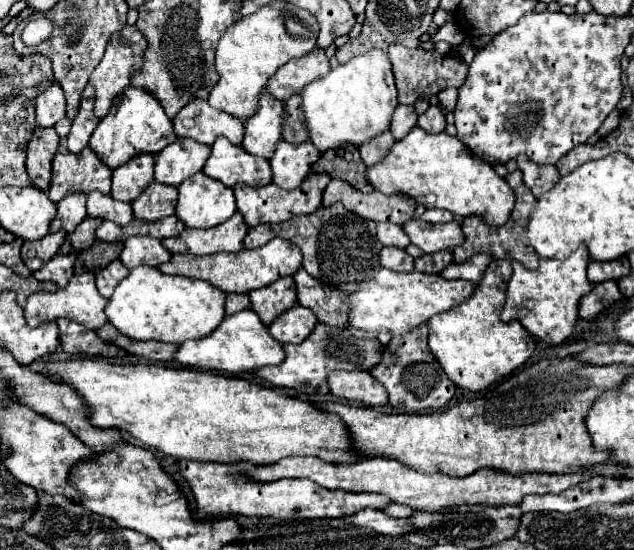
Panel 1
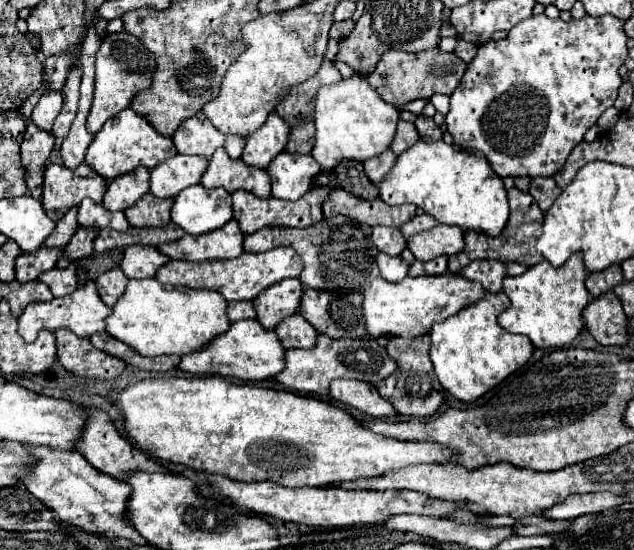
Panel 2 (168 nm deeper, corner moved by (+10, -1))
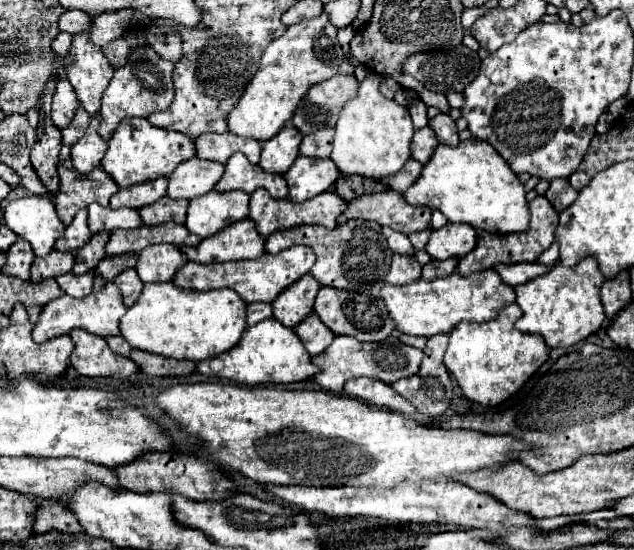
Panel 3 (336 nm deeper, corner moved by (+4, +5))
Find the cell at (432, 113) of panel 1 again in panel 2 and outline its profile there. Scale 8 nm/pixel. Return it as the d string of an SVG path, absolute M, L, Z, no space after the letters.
M420 114L414 124L416 124L416 130L418 130L418 134L420 134L422 140L440 140L442 138L442 130L434 124L432 118Z

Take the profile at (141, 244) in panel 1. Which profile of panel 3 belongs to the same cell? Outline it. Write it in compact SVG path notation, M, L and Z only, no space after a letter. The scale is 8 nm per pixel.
M156 244L140 252L136 272L142 282L172 282L184 262L186 256L172 244Z

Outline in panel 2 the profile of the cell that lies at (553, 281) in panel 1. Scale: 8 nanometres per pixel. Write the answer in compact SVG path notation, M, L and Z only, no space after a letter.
M574 252L562 266L552 266L550 262L540 262L528 268L522 276L504 278L504 294L510 298L510 306L498 316L502 328L514 334L524 334L532 340L536 348L560 348L572 342L582 330L582 310L590 302L588 290L584 286L586 268L582 254Z

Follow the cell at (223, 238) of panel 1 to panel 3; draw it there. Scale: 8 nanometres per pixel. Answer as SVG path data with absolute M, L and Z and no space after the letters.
M242 220L226 230L222 230L218 236L204 238L196 248L182 246L180 250L188 256L192 262L228 262L228 260L250 260L260 258L264 250L264 238L258 234L252 220Z

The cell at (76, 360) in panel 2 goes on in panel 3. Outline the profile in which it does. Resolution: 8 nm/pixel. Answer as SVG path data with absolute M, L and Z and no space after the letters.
M74 330L70 332L70 338L74 340L76 346L70 360L78 374L126 378L138 372L138 366L130 358L114 354L104 338L94 336L86 330Z

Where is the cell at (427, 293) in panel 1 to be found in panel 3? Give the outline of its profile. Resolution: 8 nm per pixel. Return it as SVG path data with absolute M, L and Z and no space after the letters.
M496 270L476 272L474 276L462 278L458 274L438 278L432 282L416 280L406 286L390 286L384 284L382 298L390 310L392 320L396 322L396 330L414 336L434 336L434 334L450 334L460 322L490 322L494 320L502 308L516 300L514 288L506 286Z

